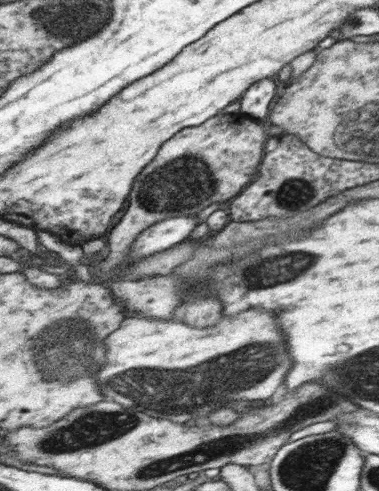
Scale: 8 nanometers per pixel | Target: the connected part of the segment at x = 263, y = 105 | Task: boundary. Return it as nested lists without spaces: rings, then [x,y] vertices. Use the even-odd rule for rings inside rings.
[[[267,77],[253,84],[244,93],[243,99],[239,101],[241,104],[240,111],[262,121],[269,115],[269,105],[271,105],[273,97],[275,97],[275,84],[273,78]]]

